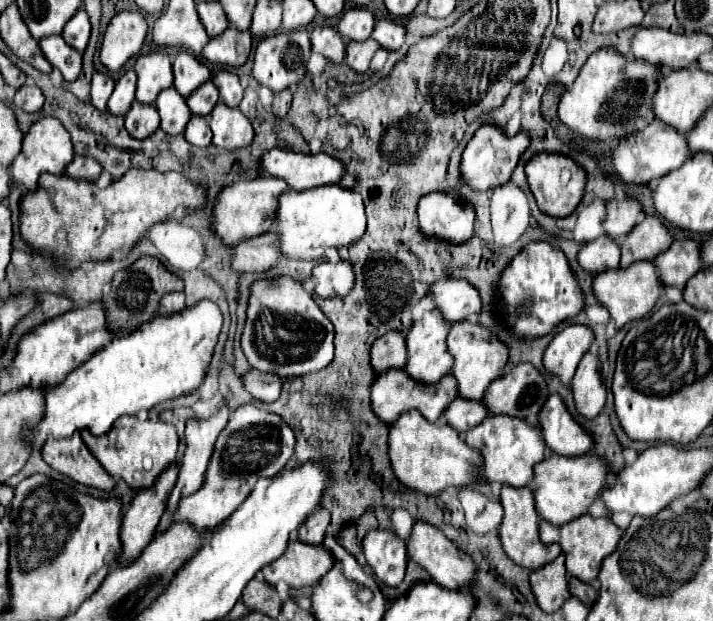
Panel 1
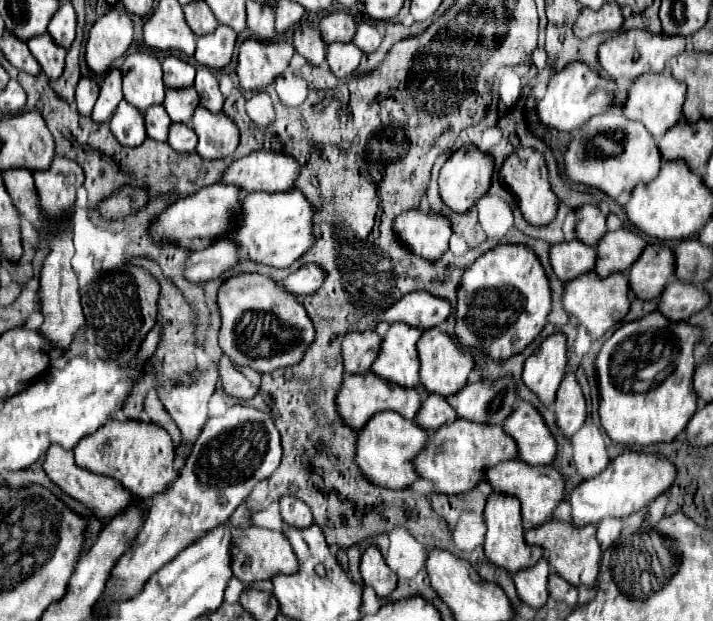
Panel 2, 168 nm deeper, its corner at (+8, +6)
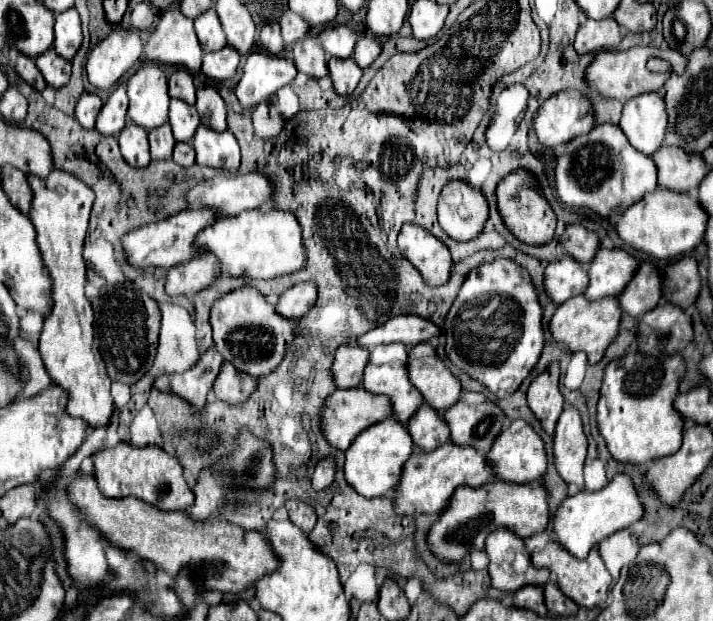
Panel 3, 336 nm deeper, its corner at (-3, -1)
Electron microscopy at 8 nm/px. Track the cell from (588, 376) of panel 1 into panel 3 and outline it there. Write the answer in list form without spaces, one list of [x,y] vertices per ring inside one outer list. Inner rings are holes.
[[[569,407],[561,413],[555,429],[555,467],[569,485],[583,485],[583,463],[587,455],[587,437],[581,413]]]

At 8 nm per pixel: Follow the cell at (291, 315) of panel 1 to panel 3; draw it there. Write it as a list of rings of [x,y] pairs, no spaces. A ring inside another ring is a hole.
[[[241,287],[221,295],[211,309],[211,325],[215,349],[223,355],[223,359],[255,379],[269,375],[281,365],[297,335],[295,319],[279,315],[275,305],[271,305],[255,287]]]

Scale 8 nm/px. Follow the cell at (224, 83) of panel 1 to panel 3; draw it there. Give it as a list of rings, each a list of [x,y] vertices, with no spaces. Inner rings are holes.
[[[201,87],[197,91],[197,111],[201,115],[201,123],[213,127],[215,131],[227,129],[227,105],[223,97],[213,87]]]

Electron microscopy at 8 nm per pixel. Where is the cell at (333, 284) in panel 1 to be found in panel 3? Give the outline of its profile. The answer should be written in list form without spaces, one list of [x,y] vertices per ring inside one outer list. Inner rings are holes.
[[[305,281],[287,289],[277,303],[277,311],[283,317],[301,319],[317,301],[317,285],[313,281]]]

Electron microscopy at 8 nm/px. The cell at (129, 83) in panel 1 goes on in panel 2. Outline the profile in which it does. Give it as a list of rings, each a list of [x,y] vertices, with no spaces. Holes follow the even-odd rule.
[[[110,70],[100,84],[100,96],[94,104],[90,118],[96,122],[110,122],[120,100],[122,100],[122,74],[120,70]]]

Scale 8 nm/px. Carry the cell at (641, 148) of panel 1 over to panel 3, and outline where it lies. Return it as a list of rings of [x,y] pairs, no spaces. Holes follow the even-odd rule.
[[[595,125],[591,133],[575,137],[567,149],[557,155],[555,189],[567,207],[587,207],[603,217],[619,219],[627,207],[657,189],[657,167],[651,155],[629,145],[619,125]]]

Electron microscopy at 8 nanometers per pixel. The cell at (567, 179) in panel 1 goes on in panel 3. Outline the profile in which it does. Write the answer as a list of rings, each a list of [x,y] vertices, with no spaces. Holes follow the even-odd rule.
[[[515,169],[511,171],[499,185],[497,185],[497,207],[505,221],[505,225],[513,231],[513,235],[529,245],[545,245],[553,241],[555,235],[555,213],[547,199],[541,195],[541,189],[533,183],[535,177],[529,169]]]

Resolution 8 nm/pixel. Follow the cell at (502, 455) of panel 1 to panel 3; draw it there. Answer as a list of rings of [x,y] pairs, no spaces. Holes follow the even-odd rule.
[[[447,441],[445,445],[437,447],[435,451],[413,451],[411,459],[403,465],[403,475],[397,489],[397,511],[419,515],[419,513],[435,513],[447,507],[449,499],[453,497],[455,489],[461,485],[481,487],[483,483],[489,483],[495,479],[495,467],[487,463],[487,457],[481,455],[475,447],[461,447],[453,441]]]

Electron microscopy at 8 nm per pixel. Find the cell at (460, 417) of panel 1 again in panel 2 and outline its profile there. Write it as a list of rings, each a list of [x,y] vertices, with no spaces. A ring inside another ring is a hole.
[[[428,394],[426,400],[422,400],[420,410],[414,418],[414,422],[426,432],[434,432],[436,428],[444,424],[452,424],[454,420],[456,420],[456,412],[450,408],[446,398],[436,396],[436,394]]]

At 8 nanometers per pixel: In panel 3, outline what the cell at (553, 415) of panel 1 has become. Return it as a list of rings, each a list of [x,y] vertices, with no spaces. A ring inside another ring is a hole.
[[[513,421],[501,435],[495,439],[493,447],[487,453],[487,459],[495,465],[497,479],[511,479],[515,483],[539,483],[547,471],[547,453],[543,439],[535,433],[535,429],[523,421]]]

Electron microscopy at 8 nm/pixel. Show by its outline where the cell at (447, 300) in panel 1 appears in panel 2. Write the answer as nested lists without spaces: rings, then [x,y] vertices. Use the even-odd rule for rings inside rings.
[[[410,292],[408,296],[400,298],[392,308],[388,308],[388,312],[380,314],[376,322],[404,322],[412,328],[426,330],[444,324],[450,310],[452,306],[442,298],[436,298],[428,292]]]

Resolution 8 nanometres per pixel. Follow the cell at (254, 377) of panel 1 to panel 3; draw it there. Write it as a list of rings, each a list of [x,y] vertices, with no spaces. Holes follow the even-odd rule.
[[[224,362],[215,389],[225,397],[225,401],[231,401],[233,405],[241,405],[251,397],[255,385],[257,381],[253,377],[238,371],[231,363]]]

